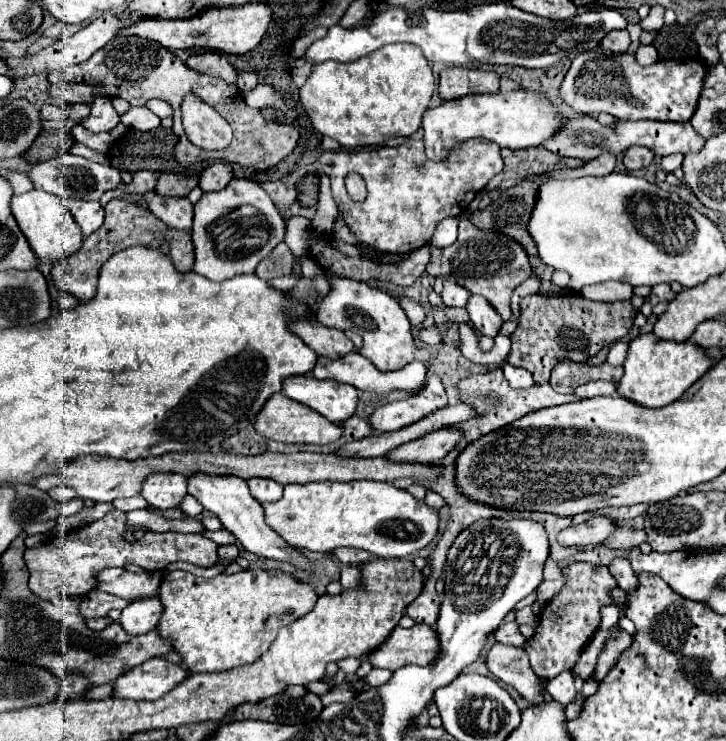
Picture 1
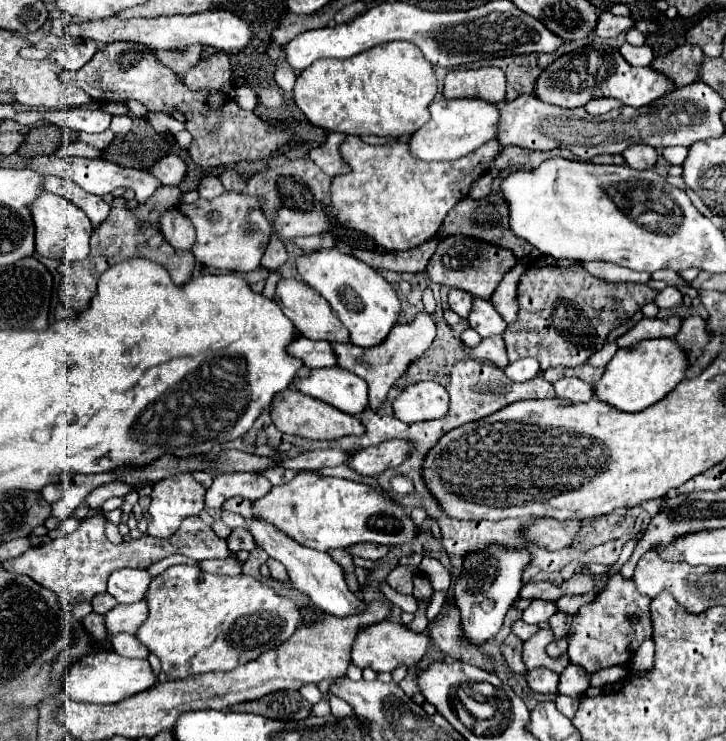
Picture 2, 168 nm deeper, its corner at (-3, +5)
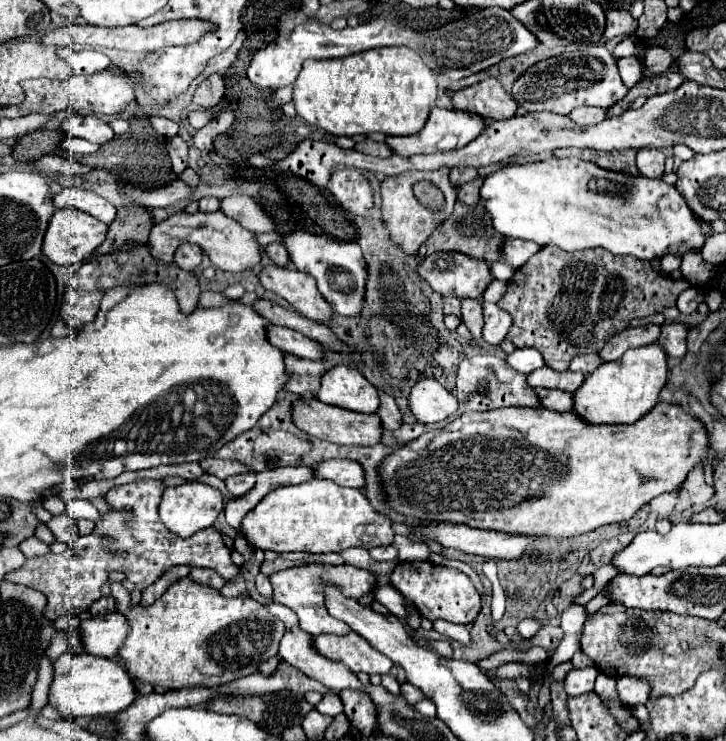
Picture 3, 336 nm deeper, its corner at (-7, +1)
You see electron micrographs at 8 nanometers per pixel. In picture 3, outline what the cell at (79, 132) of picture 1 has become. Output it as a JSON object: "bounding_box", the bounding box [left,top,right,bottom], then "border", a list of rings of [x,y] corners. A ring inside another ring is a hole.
{"bounding_box":[61,137,99,155],"border":[[[67,137],[63,143],[61,143],[63,149],[67,151],[73,151],[73,153],[79,153],[79,155],[89,155],[89,153],[95,153],[99,149],[99,145],[95,143],[87,143],[79,137]]]}

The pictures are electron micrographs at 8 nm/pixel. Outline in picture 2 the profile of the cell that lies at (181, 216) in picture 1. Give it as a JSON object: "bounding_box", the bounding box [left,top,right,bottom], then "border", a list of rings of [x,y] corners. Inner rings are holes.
{"bounding_box":[161,207,195,249],"border":[[[171,207],[161,215],[161,233],[175,249],[191,249],[195,241],[195,227],[191,219],[179,211],[179,207]]]}

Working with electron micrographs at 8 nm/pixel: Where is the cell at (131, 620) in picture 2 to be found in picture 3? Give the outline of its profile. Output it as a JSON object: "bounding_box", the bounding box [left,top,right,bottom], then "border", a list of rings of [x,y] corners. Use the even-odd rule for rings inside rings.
{"bounding_box":[79,613,127,659],"border":[[[119,613],[91,617],[91,619],[81,621],[81,625],[79,625],[79,639],[81,639],[83,647],[85,647],[85,653],[97,655],[97,657],[109,657],[109,659],[117,657],[117,649],[121,647],[125,635],[127,635],[127,621]]]}

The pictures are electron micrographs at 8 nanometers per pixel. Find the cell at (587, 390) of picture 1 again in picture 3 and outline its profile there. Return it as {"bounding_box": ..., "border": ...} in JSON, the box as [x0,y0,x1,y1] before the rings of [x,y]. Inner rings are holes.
{"bounding_box":[535,389,571,411],"border":[[[535,389],[539,407],[549,411],[569,411],[571,409],[571,393],[555,391],[555,389]]]}

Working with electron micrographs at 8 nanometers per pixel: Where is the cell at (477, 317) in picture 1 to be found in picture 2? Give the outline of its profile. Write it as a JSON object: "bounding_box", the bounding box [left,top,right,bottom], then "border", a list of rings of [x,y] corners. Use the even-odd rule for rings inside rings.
{"bounding_box":[469,299,505,337],"border":[[[473,299],[473,309],[469,313],[469,323],[471,327],[481,335],[481,337],[491,337],[491,335],[499,335],[505,331],[505,321],[501,319],[501,315],[495,311],[495,307],[491,305],[491,301],[487,299]]]}

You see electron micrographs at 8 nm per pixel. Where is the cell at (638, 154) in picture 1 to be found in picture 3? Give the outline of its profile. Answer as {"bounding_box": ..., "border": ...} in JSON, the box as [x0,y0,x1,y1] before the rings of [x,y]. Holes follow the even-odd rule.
{"bounding_box":[637,149,665,177],"border":[[[643,149],[637,153],[637,167],[643,177],[661,177],[665,173],[665,153],[659,149]]]}

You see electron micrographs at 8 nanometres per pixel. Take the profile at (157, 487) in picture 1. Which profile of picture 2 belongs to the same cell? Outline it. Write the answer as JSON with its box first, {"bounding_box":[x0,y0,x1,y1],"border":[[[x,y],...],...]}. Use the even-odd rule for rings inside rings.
{"bounding_box":[149,475,205,539],"border":[[[175,475],[155,483],[149,507],[149,535],[163,539],[171,535],[175,527],[179,527],[183,517],[199,515],[199,511],[205,507],[203,495],[205,487],[199,485],[193,475]]]}

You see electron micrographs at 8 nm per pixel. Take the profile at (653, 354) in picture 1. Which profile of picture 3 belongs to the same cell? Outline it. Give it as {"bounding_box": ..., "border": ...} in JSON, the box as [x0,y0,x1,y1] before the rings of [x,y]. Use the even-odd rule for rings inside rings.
{"bounding_box":[573,345,667,425],"border":[[[647,345],[627,351],[621,359],[599,365],[585,377],[581,387],[573,393],[573,411],[591,425],[623,425],[635,423],[649,413],[657,395],[667,381],[667,355],[659,345]]]}

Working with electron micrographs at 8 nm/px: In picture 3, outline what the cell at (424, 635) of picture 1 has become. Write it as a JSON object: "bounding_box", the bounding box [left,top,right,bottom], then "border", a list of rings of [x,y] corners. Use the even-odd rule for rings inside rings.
{"bounding_box":[311,633,393,675],"border":[[[359,633],[349,635],[315,635],[311,637],[313,647],[325,659],[343,663],[353,673],[379,673],[385,675],[391,671],[393,663],[383,653],[379,653],[367,639]]]}

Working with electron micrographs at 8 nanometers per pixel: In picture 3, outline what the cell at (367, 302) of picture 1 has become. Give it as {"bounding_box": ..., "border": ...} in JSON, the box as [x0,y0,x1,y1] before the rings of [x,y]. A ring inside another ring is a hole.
{"bounding_box":[283,231,367,315],"border":[[[293,231],[283,237],[283,245],[289,251],[291,263],[309,275],[315,277],[321,295],[325,297],[331,307],[341,315],[359,315],[359,307],[363,305],[363,291],[365,291],[365,277],[367,267],[363,261],[361,247],[355,241],[337,241],[329,235],[313,235],[305,231]]]}

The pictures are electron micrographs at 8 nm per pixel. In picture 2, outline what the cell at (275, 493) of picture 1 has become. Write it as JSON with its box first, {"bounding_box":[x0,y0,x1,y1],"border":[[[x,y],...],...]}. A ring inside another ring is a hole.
{"bounding_box":[205,475,273,511],"border":[[[223,475],[215,477],[213,485],[205,495],[205,509],[219,511],[229,497],[245,497],[249,501],[257,501],[273,489],[271,481],[263,475]]]}

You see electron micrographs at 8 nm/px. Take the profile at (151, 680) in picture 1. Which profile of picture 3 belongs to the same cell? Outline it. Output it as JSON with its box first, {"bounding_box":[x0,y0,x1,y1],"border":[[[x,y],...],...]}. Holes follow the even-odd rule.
{"bounding_box":[49,651,137,719],"border":[[[67,651],[53,663],[53,669],[55,675],[49,687],[49,705],[53,705],[67,719],[117,715],[135,701],[137,689],[133,685],[133,679],[115,659],[95,657],[87,653],[75,655]]]}

